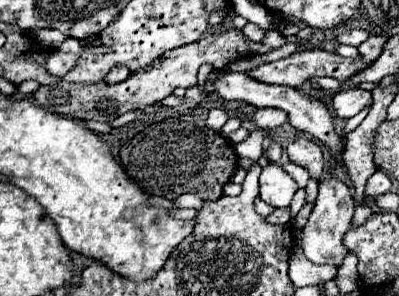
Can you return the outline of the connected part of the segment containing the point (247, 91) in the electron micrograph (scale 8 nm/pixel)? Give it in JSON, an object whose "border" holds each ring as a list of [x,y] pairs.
{"border":[[[211,70],[207,82],[211,82],[213,92],[215,92],[221,100],[227,100],[227,102],[231,102],[231,100],[241,100],[241,102],[247,102],[247,104],[255,104],[255,106],[259,106],[259,108],[271,106],[271,108],[281,108],[281,110],[285,110],[285,112],[289,114],[289,122],[291,122],[295,128],[299,128],[299,130],[303,130],[303,132],[319,138],[323,144],[329,146],[331,154],[333,154],[337,160],[341,160],[341,150],[343,150],[343,148],[341,148],[341,138],[335,134],[335,130],[333,130],[333,118],[331,118],[327,106],[325,106],[321,100],[313,100],[313,98],[309,98],[309,96],[303,96],[301,92],[297,92],[297,90],[291,88],[291,86],[261,84],[261,82],[257,82],[257,80],[241,74],[241,72],[229,72],[229,70],[227,70],[227,72],[225,72],[225,70]]]}

